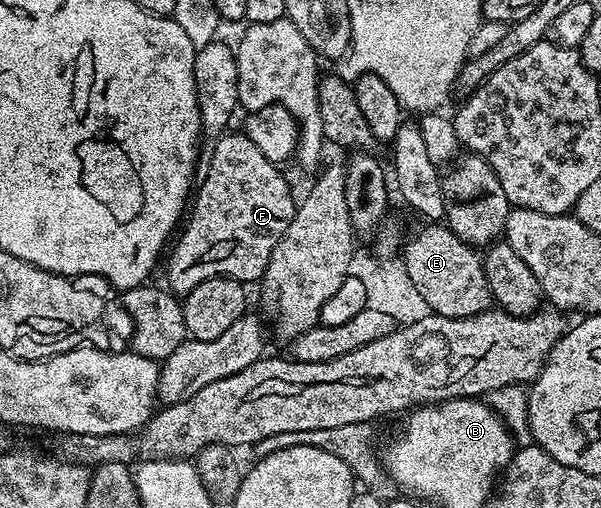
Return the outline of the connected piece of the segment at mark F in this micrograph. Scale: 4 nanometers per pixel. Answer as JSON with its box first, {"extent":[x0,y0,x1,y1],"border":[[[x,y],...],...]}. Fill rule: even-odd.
{"extent":[166,132,297,298],"border":[[[227,132],[217,139],[213,143],[213,146],[212,154],[211,156],[208,156],[208,172],[202,175],[201,180],[197,185],[187,220],[179,233],[179,236],[181,236],[178,240],[177,238],[175,239],[175,242],[173,243],[173,246],[175,246],[174,248],[173,246],[171,247],[171,250],[169,251],[169,254],[171,254],[170,256],[168,254],[166,258],[166,261],[168,260],[166,266],[167,289],[170,290],[172,294],[182,298],[185,297],[192,288],[196,288],[197,284],[203,283],[204,280],[208,279],[234,278],[243,284],[251,284],[250,282],[252,281],[254,281],[254,283],[259,281],[262,274],[266,271],[268,260],[271,259],[276,244],[283,238],[283,234],[287,231],[288,224],[291,223],[292,216],[297,210],[296,198],[293,198],[285,178],[279,171],[281,169],[275,163],[270,162],[268,158],[260,152],[260,148],[256,147],[256,144],[252,143],[252,140],[248,140],[244,132],[238,132],[238,134]]]}

